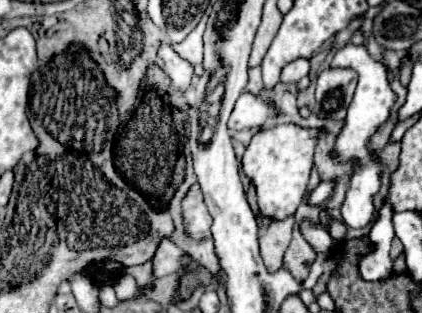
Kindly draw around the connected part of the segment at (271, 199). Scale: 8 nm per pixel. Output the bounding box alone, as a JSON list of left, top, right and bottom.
[243,124,321,220]

